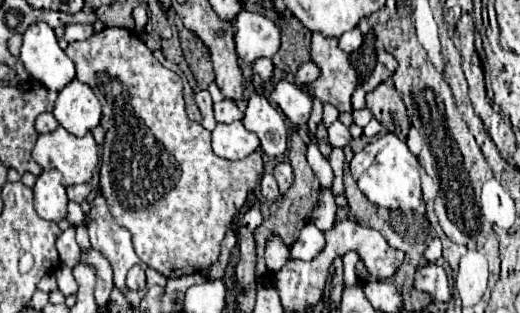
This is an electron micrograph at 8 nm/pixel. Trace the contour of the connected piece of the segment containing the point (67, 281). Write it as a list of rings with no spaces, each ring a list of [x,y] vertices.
[[[60,266],[54,274],[58,278],[58,288],[64,296],[72,296],[72,294],[78,292],[78,284],[76,284],[76,280],[72,276],[72,270],[68,266]]]

